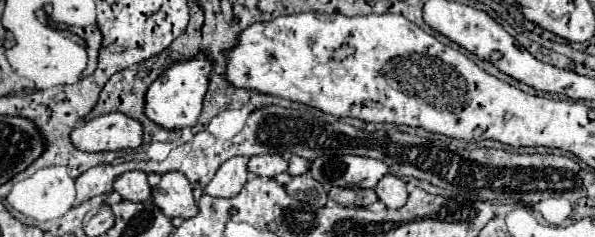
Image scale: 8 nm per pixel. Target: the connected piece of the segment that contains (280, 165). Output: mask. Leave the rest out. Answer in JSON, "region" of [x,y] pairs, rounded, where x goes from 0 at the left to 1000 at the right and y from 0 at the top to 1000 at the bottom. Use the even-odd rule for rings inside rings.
{"region":[[[429,654],[418,671],[418,722],[435,747],[462,747],[482,722],[482,679],[472,654]]]}

